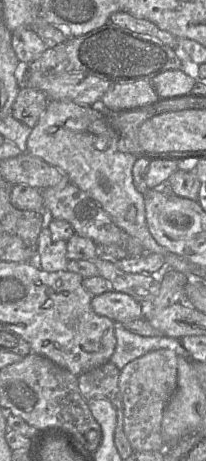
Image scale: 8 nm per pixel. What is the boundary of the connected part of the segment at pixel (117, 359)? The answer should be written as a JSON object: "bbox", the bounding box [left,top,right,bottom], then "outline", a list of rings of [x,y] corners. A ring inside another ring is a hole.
{"bbox":[110,323,188,370],"outline":[[[122,323],[115,324],[116,346],[110,362],[120,370],[130,361],[154,350],[170,349],[178,356],[188,356],[180,340],[166,336],[142,336],[125,329]]]}

